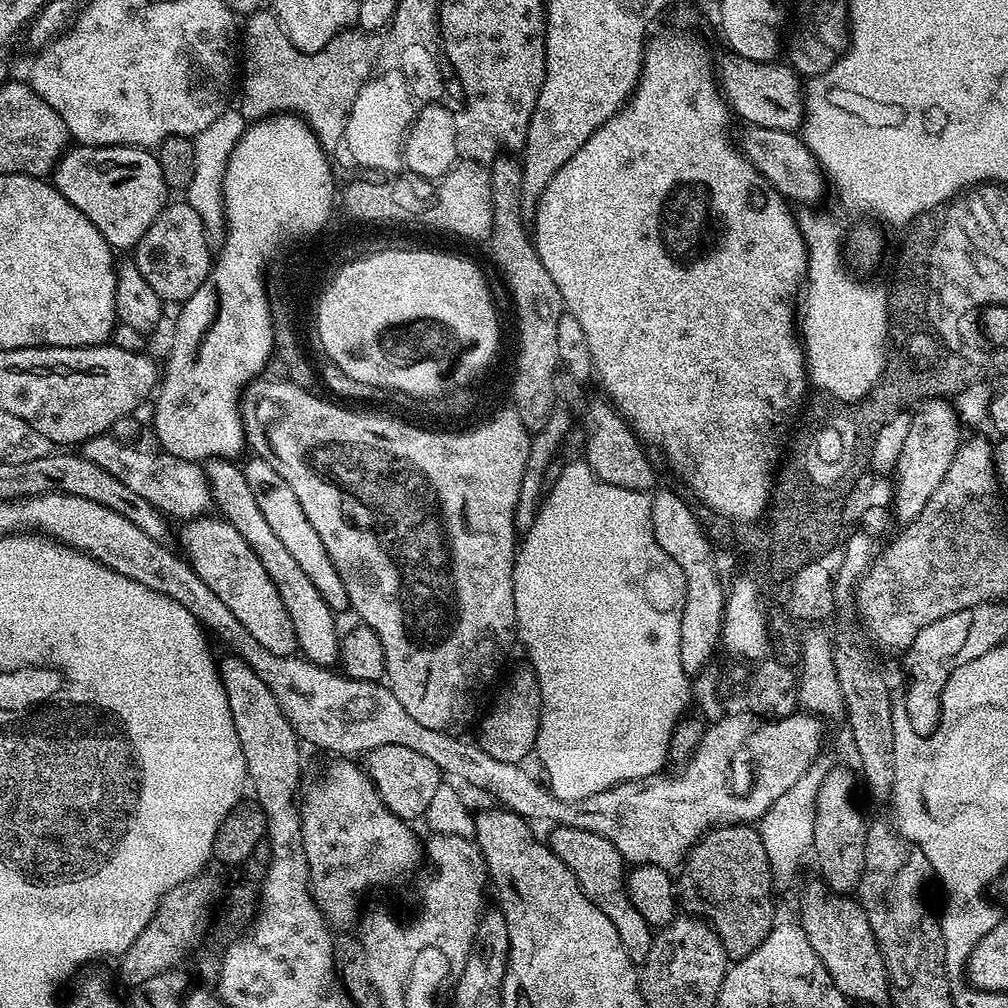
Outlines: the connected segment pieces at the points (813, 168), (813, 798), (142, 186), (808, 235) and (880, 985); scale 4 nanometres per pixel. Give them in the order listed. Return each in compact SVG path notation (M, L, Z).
M751 126L743 129L745 132L738 136L738 147L743 152L745 158L764 175L769 184L780 193L781 196L789 201L804 204L800 206L812 206L815 200L820 200L824 196L824 184L826 188L826 177L824 169L814 158L814 154L808 149L803 139L796 132L787 132L786 130L766 130L765 128L754 128Z
M817 758L810 766L810 770L782 798L778 798L766 810L766 814L760 817L758 827L762 846L766 846L766 858L770 862L772 879L777 885L788 888L792 884L792 879L796 876L796 871L800 868L800 859L804 855L813 851L812 843L814 842L814 818L816 817L816 803L818 802L818 792L822 782L826 778L829 761L824 758Z
M124 144L105 148L69 147L56 163L50 180L62 198L66 198L70 206L78 206L116 250L135 249L170 195L155 155L147 148L128 148Z
M804 210L799 213L798 223L800 225L800 232L804 236L804 241L808 247L808 275L802 285L802 295L799 297L798 304L798 335L804 346L804 363L808 365L808 378L813 389L821 388L821 393L832 396L838 400L856 401L868 394L868 391L874 387L880 380L880 375L884 369L884 362L886 359L886 349L889 347L890 341L888 338L888 329L890 327L888 322L888 311L890 307L890 300L881 295L876 295L872 289L864 288L864 285L852 283L850 274L846 267L845 261L842 259L842 252L840 256L840 236L836 233L836 224L828 216L819 216L818 213L812 212L816 210Z
M815 878L800 892L800 917L798 923L806 938L810 938L810 946L814 946L814 954L826 966L834 986L849 1001L860 1004L884 1004L889 1003L888 999L888 971L884 965L884 959L880 953L880 947L876 941L874 930L870 930L870 922L864 913L864 907L860 905L859 899L842 892L833 892L823 879Z

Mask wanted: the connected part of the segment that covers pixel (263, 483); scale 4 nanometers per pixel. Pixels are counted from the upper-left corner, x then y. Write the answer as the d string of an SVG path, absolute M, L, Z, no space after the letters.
M257 456L250 458L243 465L244 474L252 488L256 503L273 529L274 535L286 545L286 551L298 562L298 567L305 572L306 578L310 578L310 582L314 582L318 594L322 594L322 598L331 606L333 612L343 613L343 608L349 607L348 591L326 546L322 546L322 538L318 538L318 530L311 526L310 520L306 518L306 512L302 509L298 496L268 462Z

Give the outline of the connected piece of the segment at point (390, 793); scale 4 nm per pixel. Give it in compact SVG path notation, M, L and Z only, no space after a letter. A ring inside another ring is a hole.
M378 746L366 753L362 767L374 782L382 802L398 818L409 822L419 821L430 806L434 793L442 783L442 773L430 758L418 754L418 750L410 750L406 746Z

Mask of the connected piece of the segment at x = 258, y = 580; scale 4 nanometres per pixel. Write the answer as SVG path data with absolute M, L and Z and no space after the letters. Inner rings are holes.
M198 516L181 527L184 528L180 532L183 559L196 571L198 578L202 578L202 582L206 582L206 586L210 586L210 590L214 590L214 594L226 602L230 614L234 614L234 618L238 618L238 622L242 622L242 626L254 634L257 642L262 642L262 646L270 650L270 654L297 655L294 622L290 622L290 614L286 612L270 574L266 574L262 562L258 562L258 554L246 546L246 538L242 538L242 534L234 530L227 519L213 516Z

